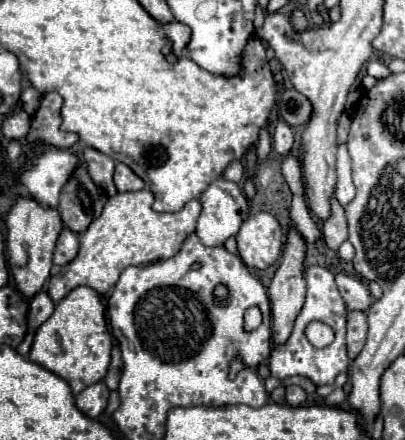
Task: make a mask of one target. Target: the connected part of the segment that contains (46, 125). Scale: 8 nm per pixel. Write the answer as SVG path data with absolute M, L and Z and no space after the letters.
M48 92L42 96L40 108L32 116L32 126L28 132L30 142L44 142L56 148L70 148L72 144L78 142L76 134L60 130L60 108L62 98L56 92Z

